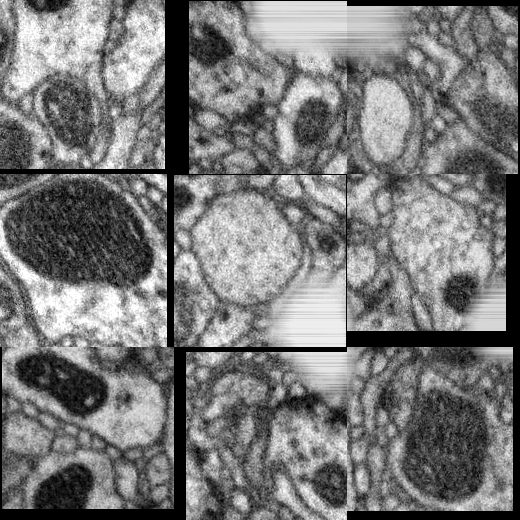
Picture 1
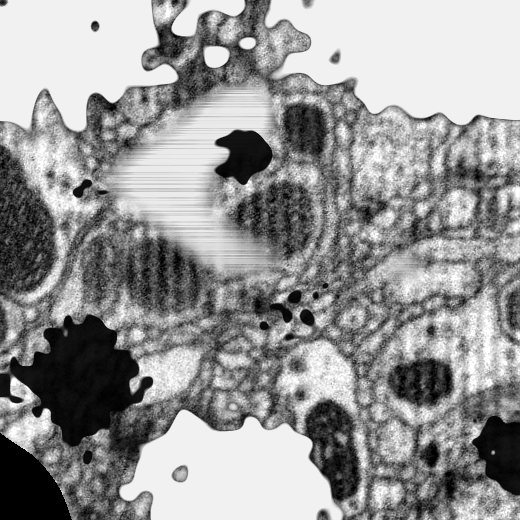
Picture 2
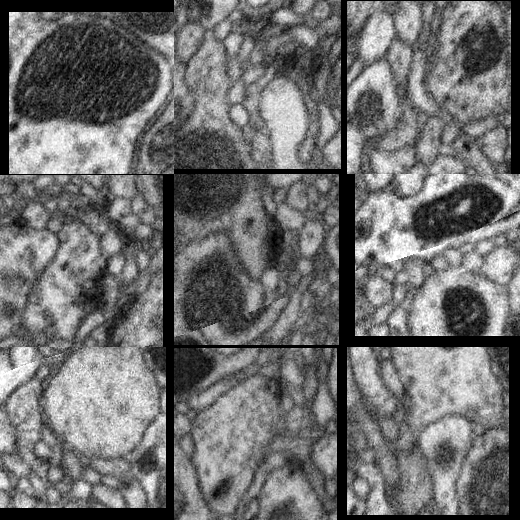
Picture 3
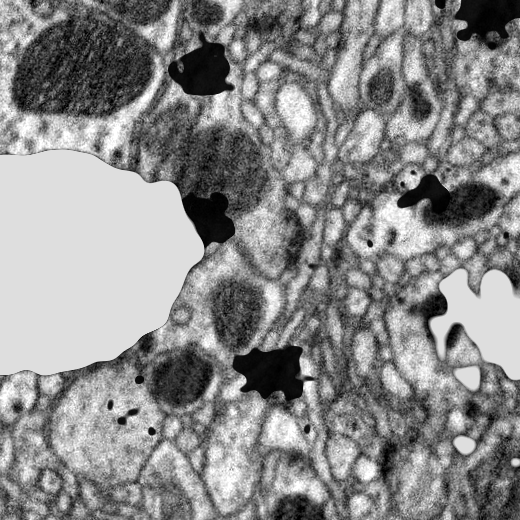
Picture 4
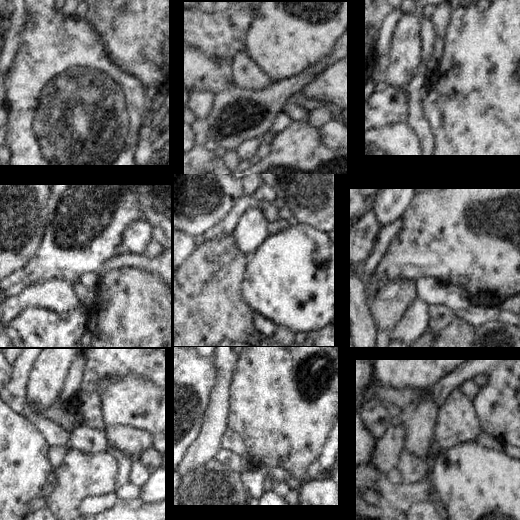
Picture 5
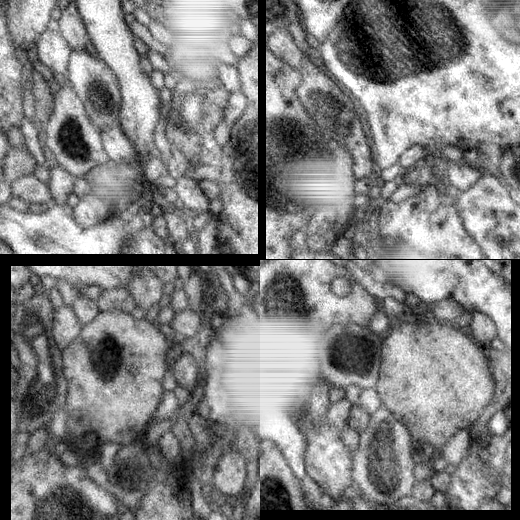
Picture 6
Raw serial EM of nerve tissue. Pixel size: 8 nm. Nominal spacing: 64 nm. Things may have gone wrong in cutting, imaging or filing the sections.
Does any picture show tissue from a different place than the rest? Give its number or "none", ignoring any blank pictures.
5

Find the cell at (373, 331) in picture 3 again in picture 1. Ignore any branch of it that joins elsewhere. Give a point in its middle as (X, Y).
(149, 33)

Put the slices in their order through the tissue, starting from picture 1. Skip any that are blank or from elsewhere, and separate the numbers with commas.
1, 2, 3, 4, 6

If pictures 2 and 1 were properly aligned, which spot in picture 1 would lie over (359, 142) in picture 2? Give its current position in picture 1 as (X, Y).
(463, 219)

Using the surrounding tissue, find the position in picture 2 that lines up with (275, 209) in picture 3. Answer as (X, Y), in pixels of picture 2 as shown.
(234, 320)

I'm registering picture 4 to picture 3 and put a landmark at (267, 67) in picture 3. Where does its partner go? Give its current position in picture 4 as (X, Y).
(276, 66)

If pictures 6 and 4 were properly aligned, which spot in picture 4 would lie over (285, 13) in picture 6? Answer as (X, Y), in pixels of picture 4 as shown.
(189, 24)

